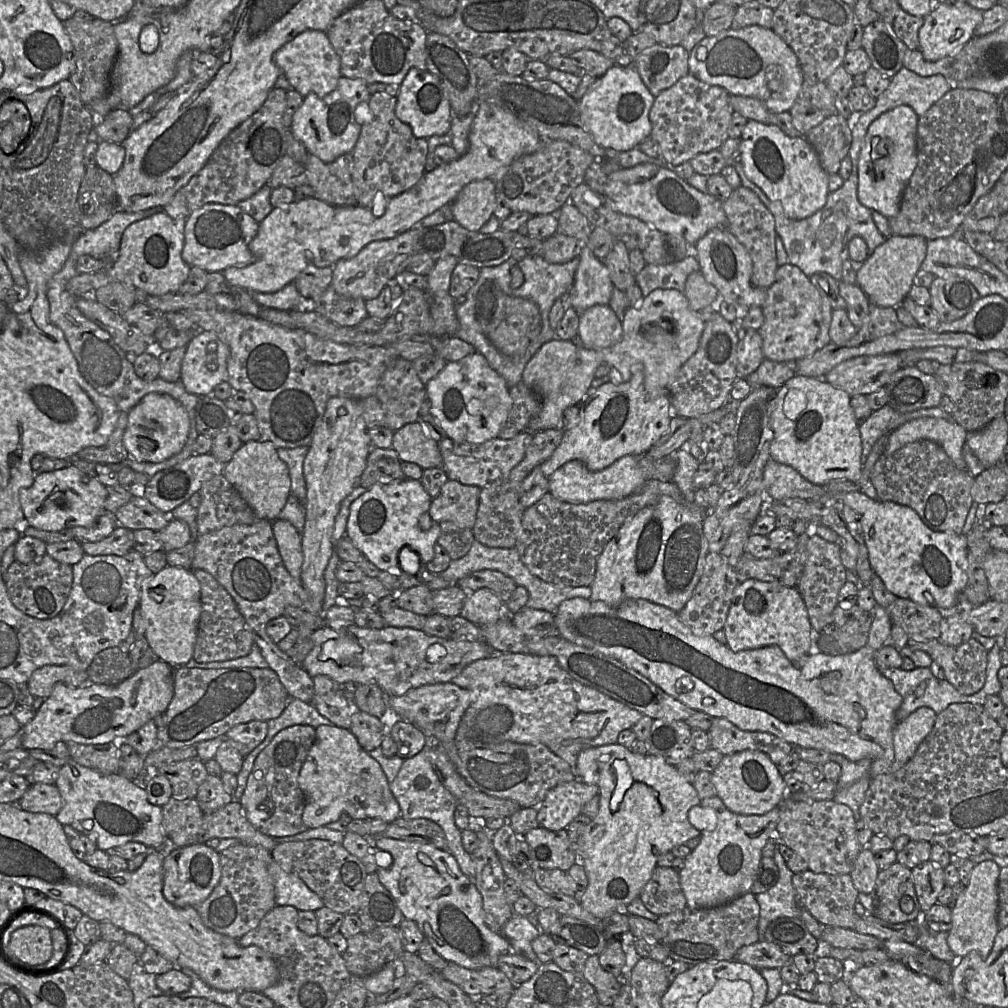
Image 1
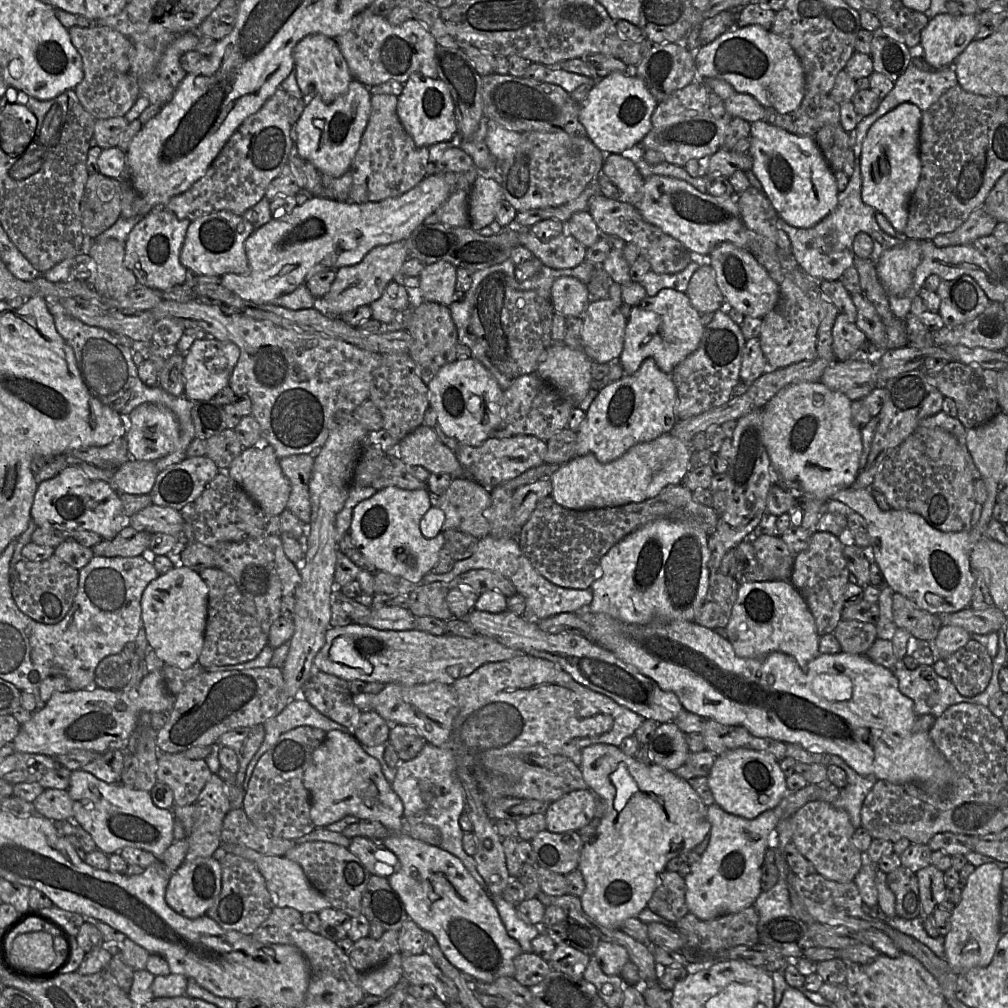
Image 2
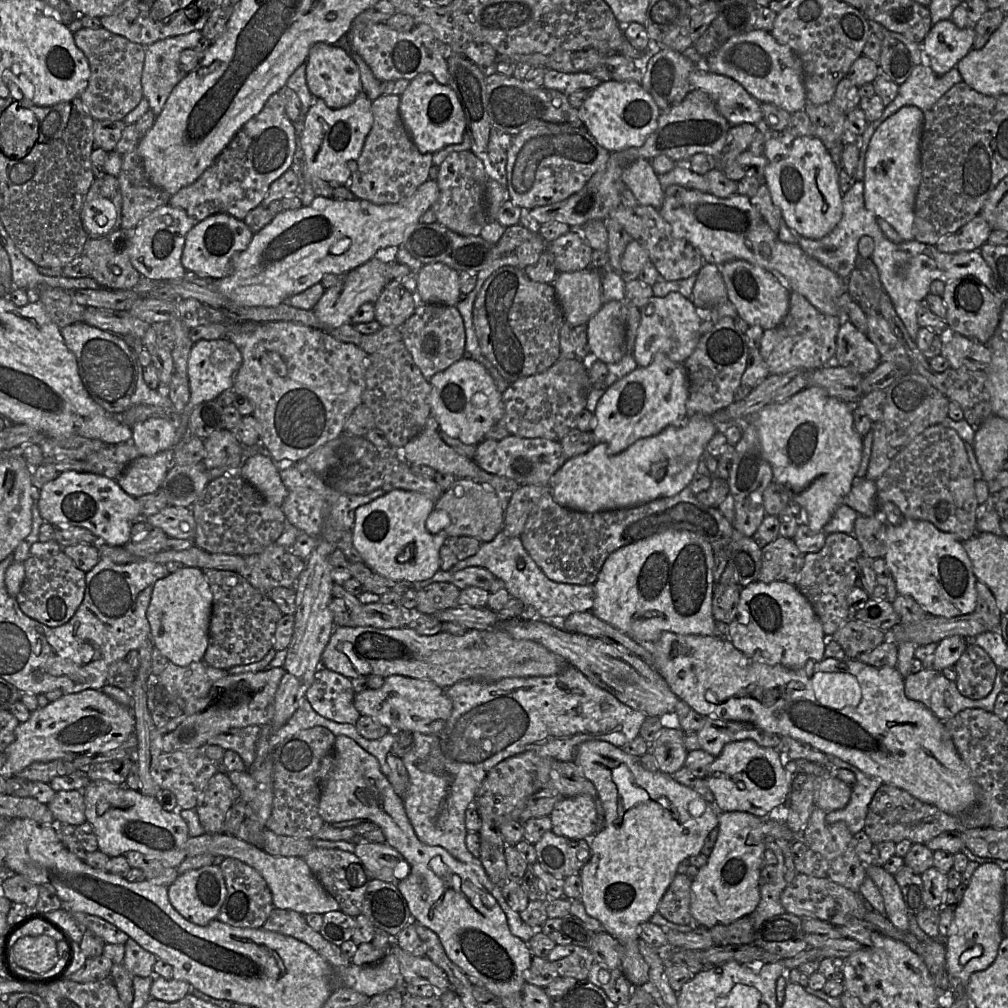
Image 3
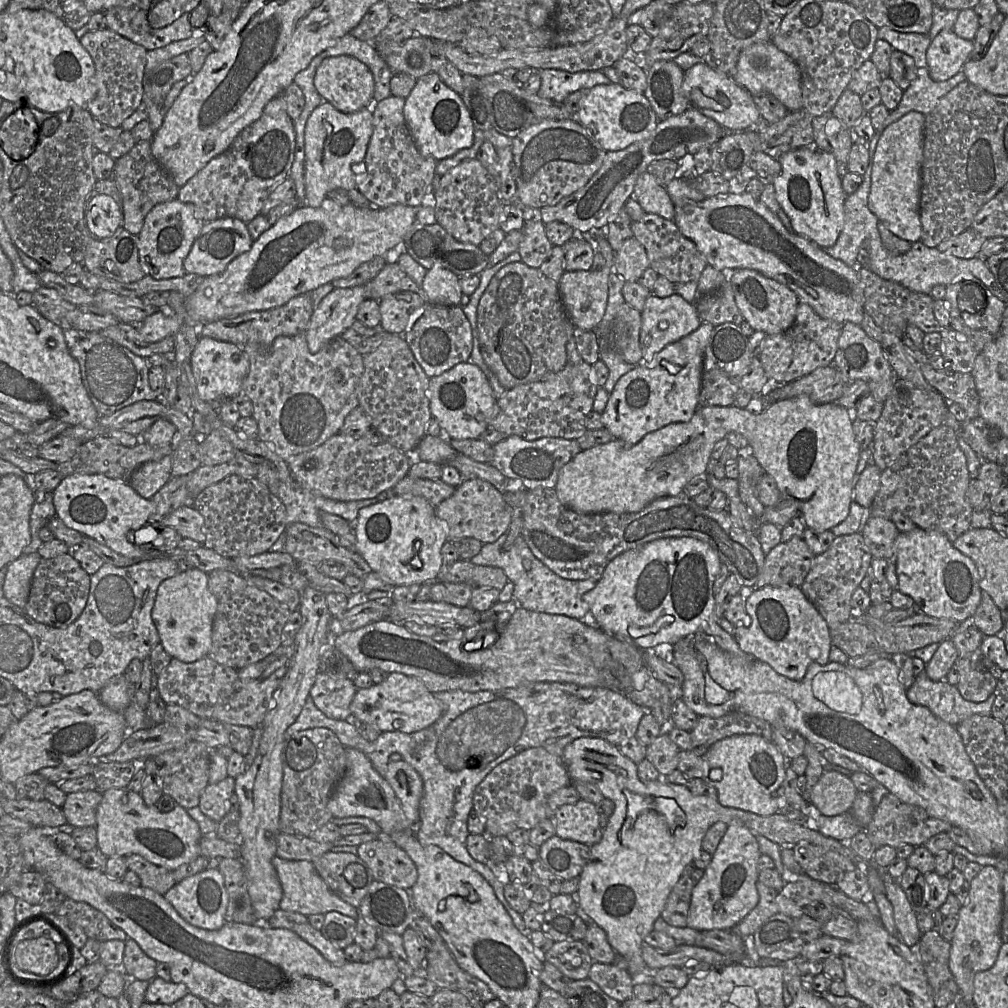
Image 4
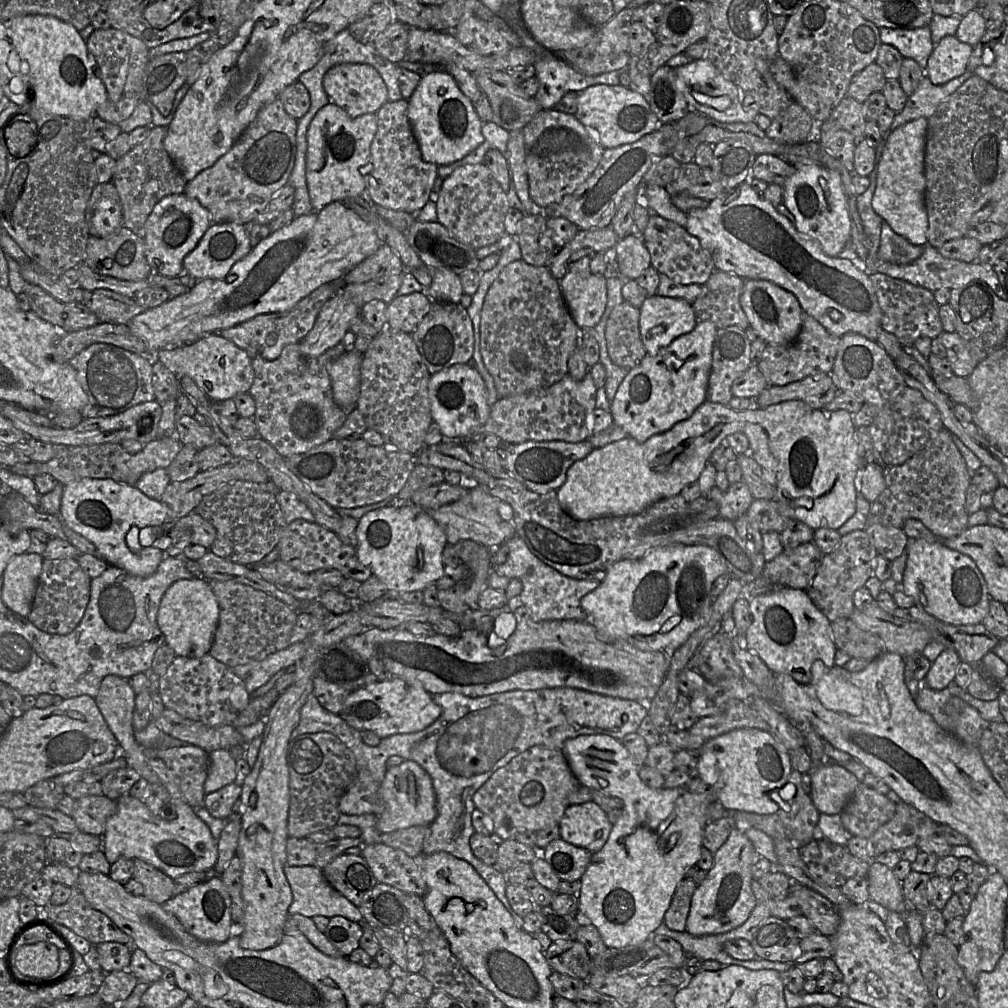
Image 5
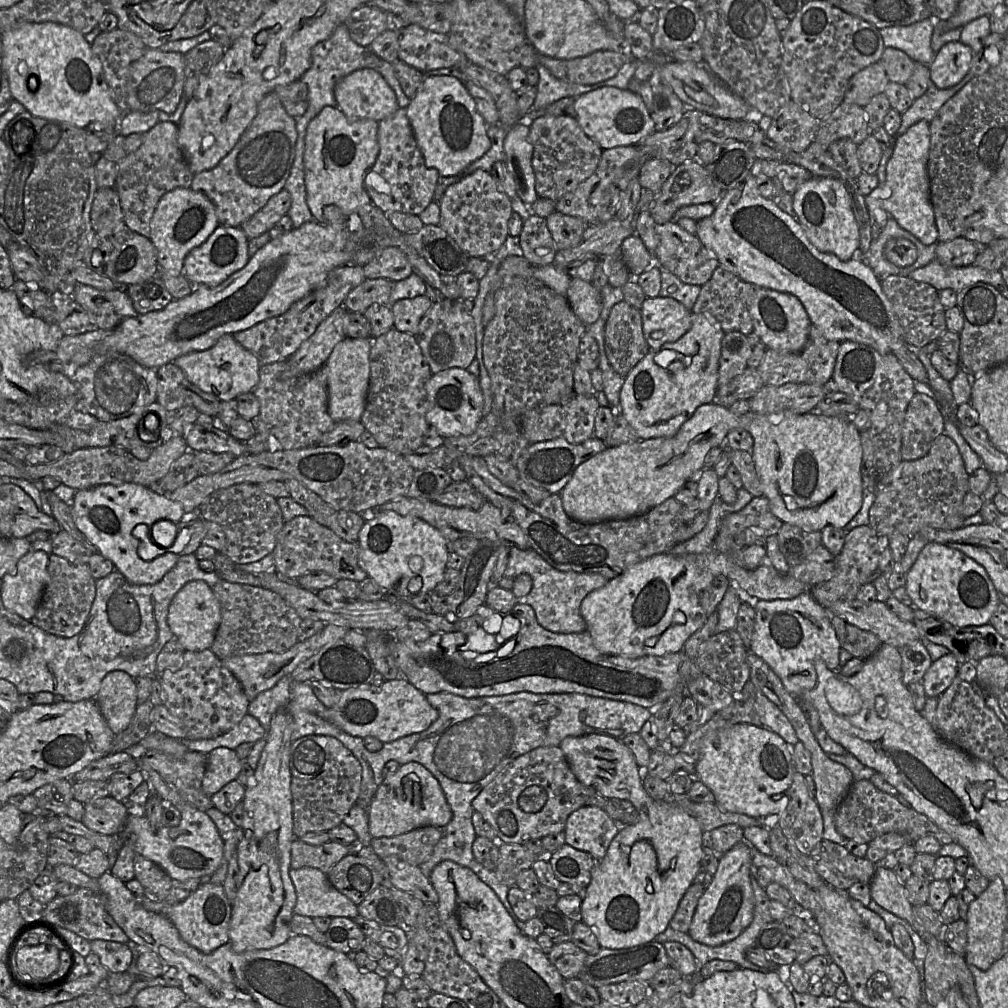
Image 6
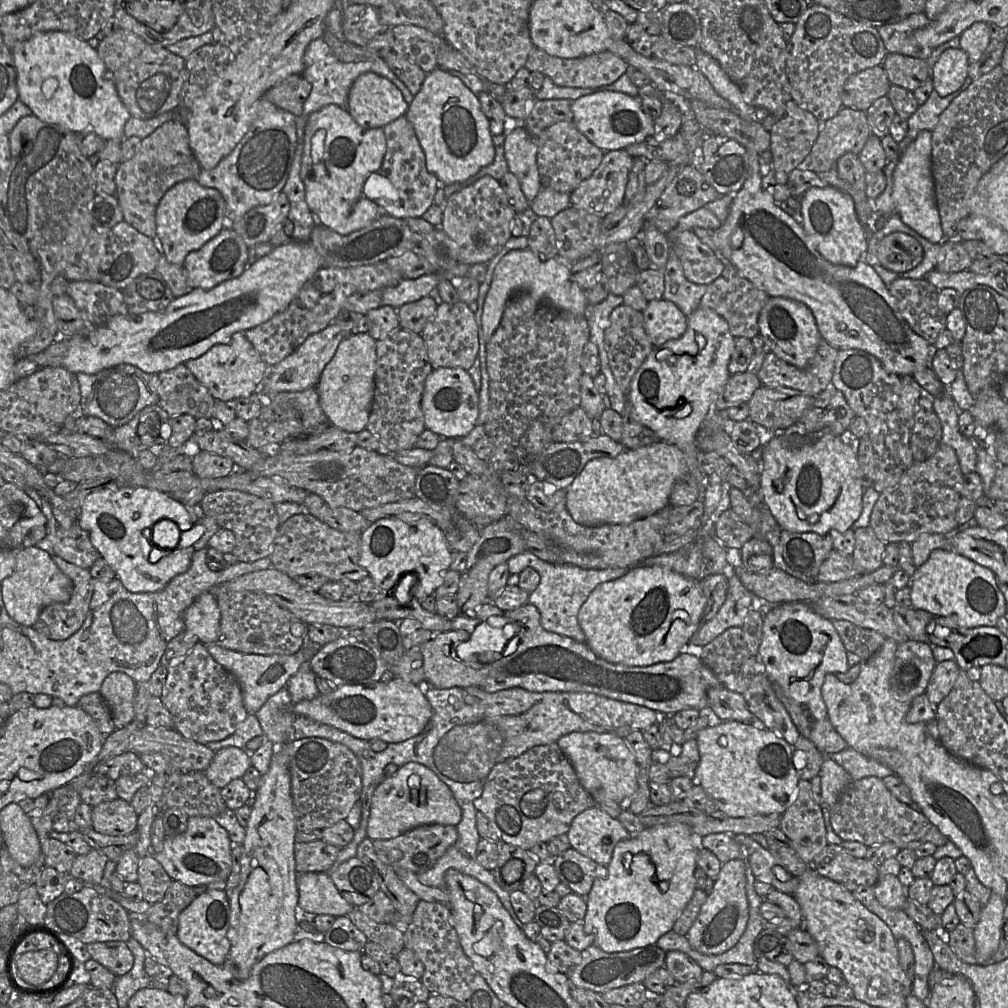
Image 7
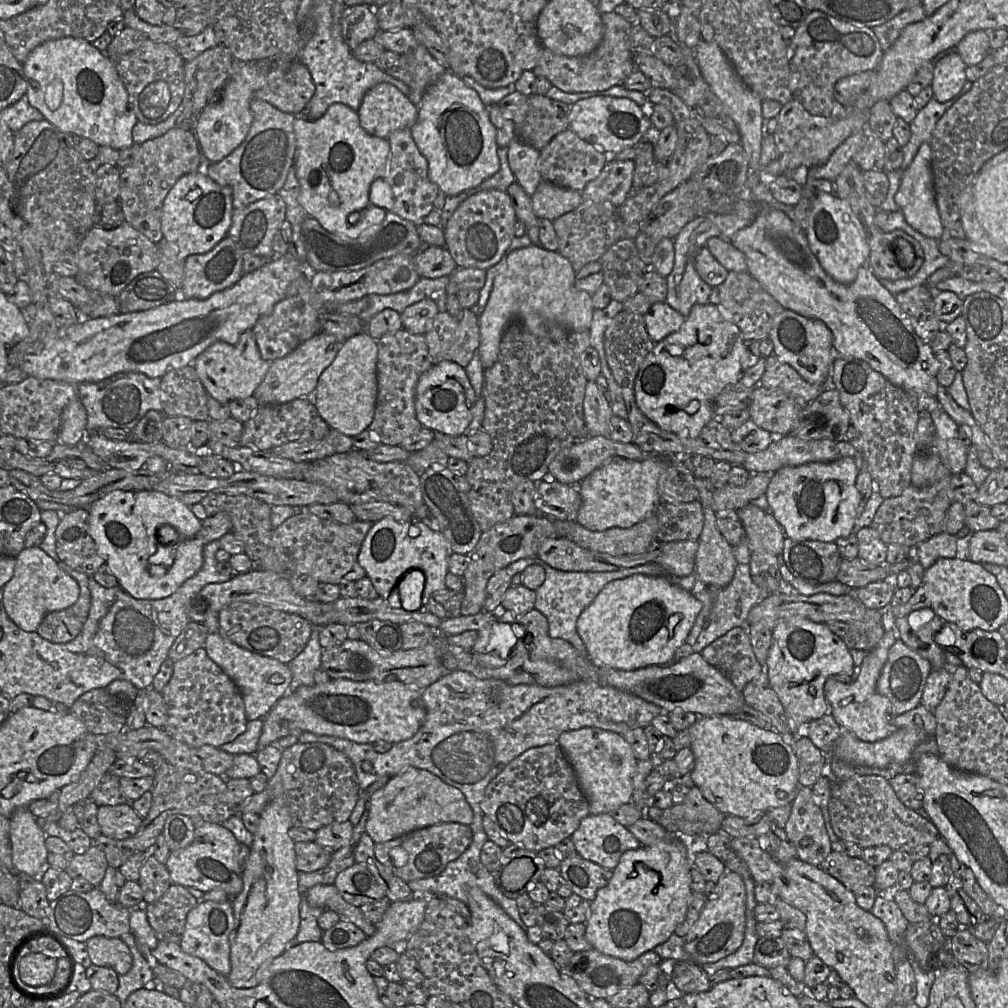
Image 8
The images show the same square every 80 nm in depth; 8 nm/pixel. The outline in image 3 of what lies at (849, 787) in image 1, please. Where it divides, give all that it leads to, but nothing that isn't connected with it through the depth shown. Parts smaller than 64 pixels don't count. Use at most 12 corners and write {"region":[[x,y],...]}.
{"region":[[836,756],[831,767],[853,772],[848,804],[827,813],[851,834],[864,830],[869,804],[883,782]]}

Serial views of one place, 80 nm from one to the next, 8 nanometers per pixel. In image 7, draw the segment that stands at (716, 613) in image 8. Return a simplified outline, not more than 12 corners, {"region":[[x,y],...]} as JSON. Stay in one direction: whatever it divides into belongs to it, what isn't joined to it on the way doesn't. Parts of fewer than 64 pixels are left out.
{"region":[[729,564],[726,599],[690,642],[701,648],[731,627],[742,627],[750,610],[773,605],[744,587]]}

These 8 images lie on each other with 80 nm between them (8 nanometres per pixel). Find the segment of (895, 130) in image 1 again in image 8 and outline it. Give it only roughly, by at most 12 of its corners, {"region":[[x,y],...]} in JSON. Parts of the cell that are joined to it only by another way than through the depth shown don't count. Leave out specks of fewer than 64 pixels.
{"region":[[923,143],[894,196],[924,236],[945,237],[935,198],[931,146]]}

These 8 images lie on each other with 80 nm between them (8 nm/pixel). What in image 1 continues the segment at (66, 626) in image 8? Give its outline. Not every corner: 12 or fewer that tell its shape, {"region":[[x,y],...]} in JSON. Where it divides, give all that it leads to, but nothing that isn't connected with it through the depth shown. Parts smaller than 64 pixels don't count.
{"region":[[47,554],[6,573],[14,606],[57,616],[73,584],[72,566]]}

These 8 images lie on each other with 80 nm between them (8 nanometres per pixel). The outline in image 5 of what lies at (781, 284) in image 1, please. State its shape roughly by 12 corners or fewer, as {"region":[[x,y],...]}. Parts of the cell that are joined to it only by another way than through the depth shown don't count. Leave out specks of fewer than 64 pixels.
{"region":[[803,311],[796,338],[767,344],[768,386],[830,374],[841,337]]}

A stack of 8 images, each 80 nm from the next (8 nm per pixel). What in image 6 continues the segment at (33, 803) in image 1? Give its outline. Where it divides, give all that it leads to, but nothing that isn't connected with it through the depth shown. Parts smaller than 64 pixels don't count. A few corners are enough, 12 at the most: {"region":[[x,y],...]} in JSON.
{"region":[[110,795],[83,804],[81,822],[104,835],[118,834],[127,801]]}

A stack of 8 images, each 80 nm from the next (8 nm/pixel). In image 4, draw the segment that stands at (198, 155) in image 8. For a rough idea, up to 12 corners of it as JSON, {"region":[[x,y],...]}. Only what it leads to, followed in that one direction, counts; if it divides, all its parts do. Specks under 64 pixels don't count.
{"region":[[151,140],[115,160],[122,227],[141,232],[154,206],[180,189]]}

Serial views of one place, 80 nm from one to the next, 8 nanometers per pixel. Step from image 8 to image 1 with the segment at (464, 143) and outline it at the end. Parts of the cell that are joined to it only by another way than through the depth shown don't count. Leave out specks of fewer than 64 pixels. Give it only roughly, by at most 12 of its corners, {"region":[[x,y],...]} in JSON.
{"region":[[408,70],[395,114],[418,138],[444,135],[452,109],[427,70]]}

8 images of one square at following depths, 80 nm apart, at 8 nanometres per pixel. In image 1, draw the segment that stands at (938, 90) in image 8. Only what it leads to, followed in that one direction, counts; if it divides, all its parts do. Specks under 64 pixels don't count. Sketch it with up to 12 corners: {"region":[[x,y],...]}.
{"region":[[938,3],[924,17],[919,50],[935,62],[957,54],[983,12]]}

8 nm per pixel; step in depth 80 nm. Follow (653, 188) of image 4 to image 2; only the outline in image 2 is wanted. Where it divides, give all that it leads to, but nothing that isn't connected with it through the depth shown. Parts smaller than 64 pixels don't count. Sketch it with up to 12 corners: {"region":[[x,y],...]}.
{"region":[[607,154],[601,173],[636,205],[645,178],[629,157]]}

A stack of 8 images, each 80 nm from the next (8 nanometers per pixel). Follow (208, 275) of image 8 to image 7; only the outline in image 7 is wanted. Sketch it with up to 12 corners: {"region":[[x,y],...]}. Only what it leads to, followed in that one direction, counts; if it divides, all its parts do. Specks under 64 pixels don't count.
{"region":[[230,226],[183,266],[188,287],[209,290],[238,277],[248,249]]}

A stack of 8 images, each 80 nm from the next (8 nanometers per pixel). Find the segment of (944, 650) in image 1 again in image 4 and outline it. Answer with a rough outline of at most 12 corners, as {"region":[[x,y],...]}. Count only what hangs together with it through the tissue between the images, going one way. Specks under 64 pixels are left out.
{"region":[[981,650],[957,660],[961,696],[984,702],[998,678]]}

